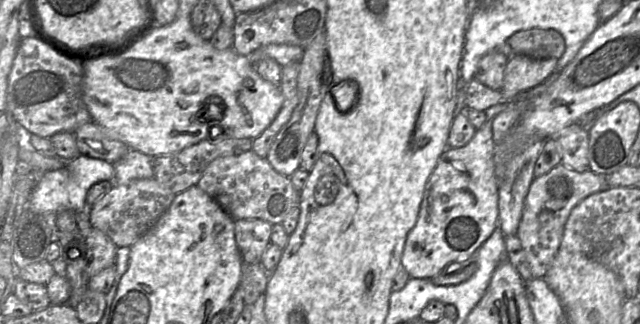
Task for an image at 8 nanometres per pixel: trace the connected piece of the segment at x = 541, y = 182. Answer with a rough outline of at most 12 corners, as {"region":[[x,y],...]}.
{"region":[[560,163],[534,178],[516,236],[543,278],[573,208],[610,188]]}

